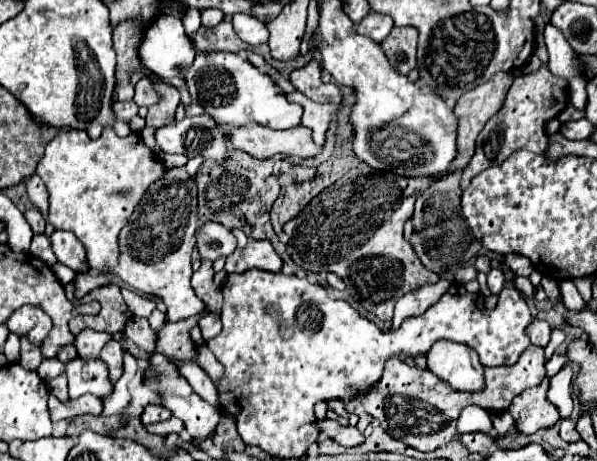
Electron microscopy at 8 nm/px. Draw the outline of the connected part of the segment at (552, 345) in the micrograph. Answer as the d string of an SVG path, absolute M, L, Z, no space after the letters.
M552 328L551 331L551 338L549 343L547 344L547 348L545 348L545 350L547 350L547 360L549 360L549 358L551 358L551 356L554 354L555 350L557 349L557 347L565 341L565 334L564 332L560 332L559 329L557 328Z

